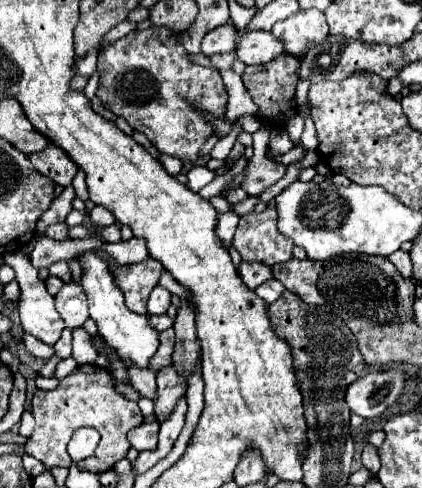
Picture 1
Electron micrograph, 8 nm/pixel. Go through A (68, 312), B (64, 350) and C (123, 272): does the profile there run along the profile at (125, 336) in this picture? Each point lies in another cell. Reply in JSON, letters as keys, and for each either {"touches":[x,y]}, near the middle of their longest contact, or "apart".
{"A":{"touches":[85,298]},"B":"apart","C":{"touches":[122,293]}}

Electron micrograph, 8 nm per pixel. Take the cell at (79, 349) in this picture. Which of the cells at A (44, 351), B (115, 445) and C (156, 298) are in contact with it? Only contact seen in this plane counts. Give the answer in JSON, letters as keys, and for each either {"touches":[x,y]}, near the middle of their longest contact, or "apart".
{"A":"apart","B":{"touches":[87,363]},"C":"apart"}

